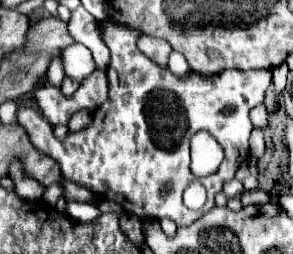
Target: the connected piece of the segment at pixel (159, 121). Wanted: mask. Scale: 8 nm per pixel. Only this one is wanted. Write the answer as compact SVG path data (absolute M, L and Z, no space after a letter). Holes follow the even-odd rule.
M112 20L102 22L102 36L106 46L110 48L110 66L108 66L108 100L98 108L92 124L79 132L71 132L65 140L58 140L52 134L52 126L40 112L34 108L28 108L20 104L18 108L18 124L24 126L24 130L30 136L30 142L44 152L46 156L54 158L60 164L60 170L64 172L64 178L86 186L94 194L104 194L108 200L122 202L124 210L130 214L136 214L138 218L172 218L178 226L188 226L214 206L214 194L222 190L222 184L230 178L234 178L240 164L248 158L248 138L252 132L252 122L248 118L250 108L258 106L264 100L266 88L272 84L272 72L270 70L224 70L216 76L204 78L200 74L188 74L186 78L176 78L170 74L170 70L158 66L148 56L144 56L138 50L138 38L140 32L132 32L132 28L120 28L120 24L112 24ZM226 106L234 106L236 112L224 116L222 110ZM206 130L210 132L216 142L224 148L224 162L220 164L216 174L210 174L206 178L200 178L200 182L206 182L208 200L204 208L198 212L186 210L182 202L184 188L194 180L194 174L190 172L190 148L188 140L194 132ZM166 182L180 182L180 188L174 188L168 194L162 194L166 188Z

